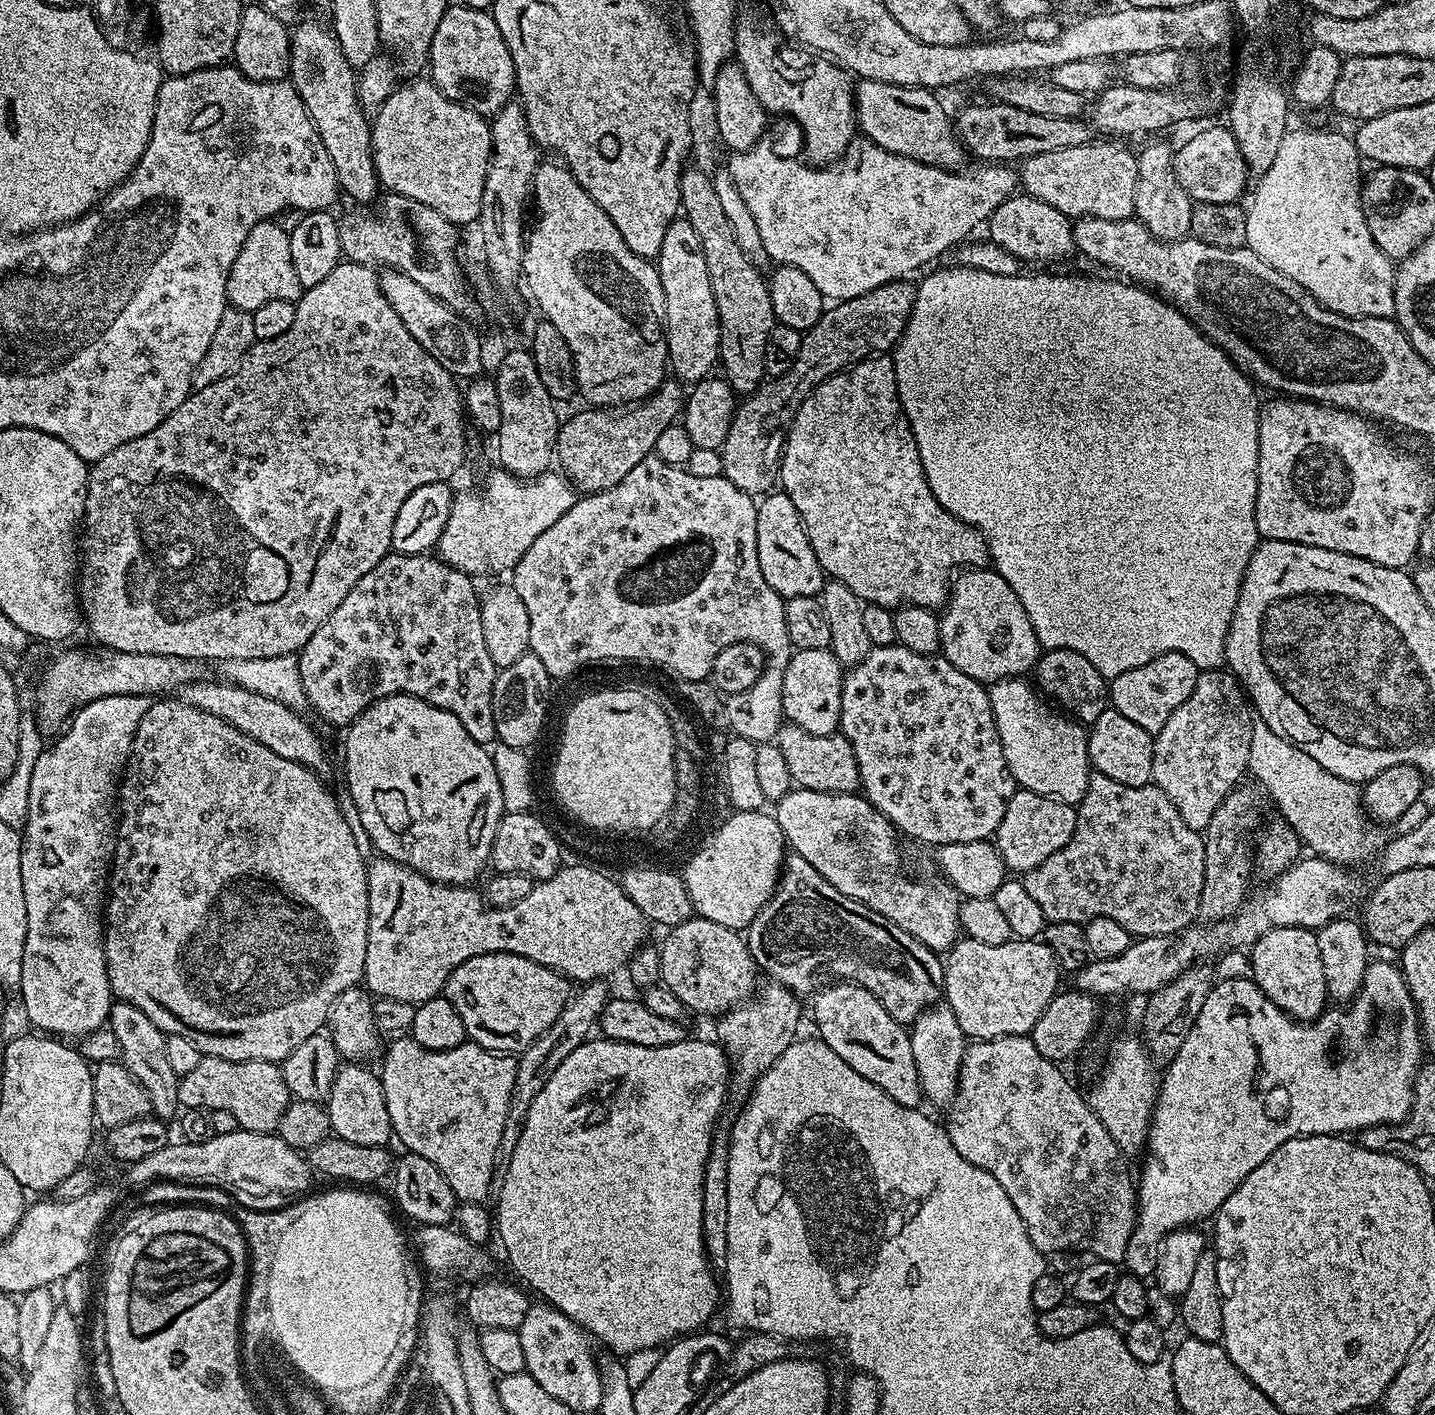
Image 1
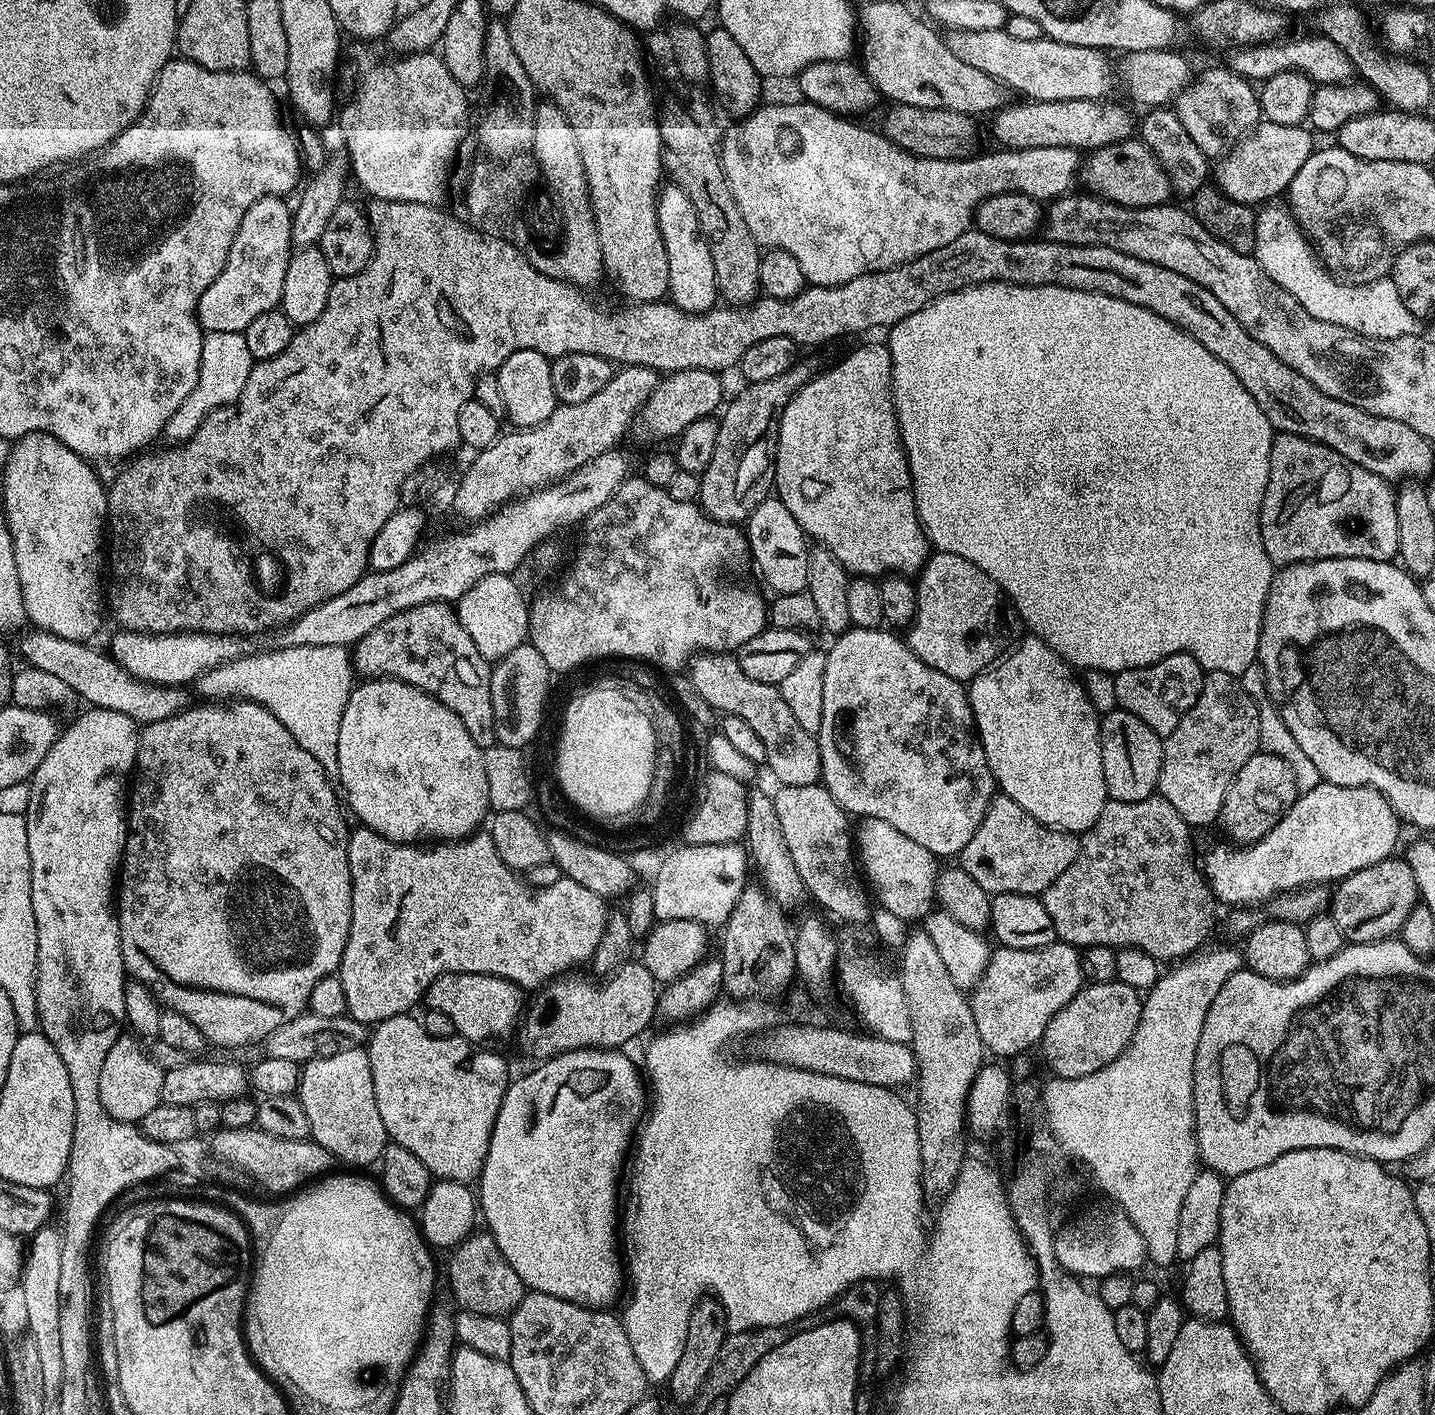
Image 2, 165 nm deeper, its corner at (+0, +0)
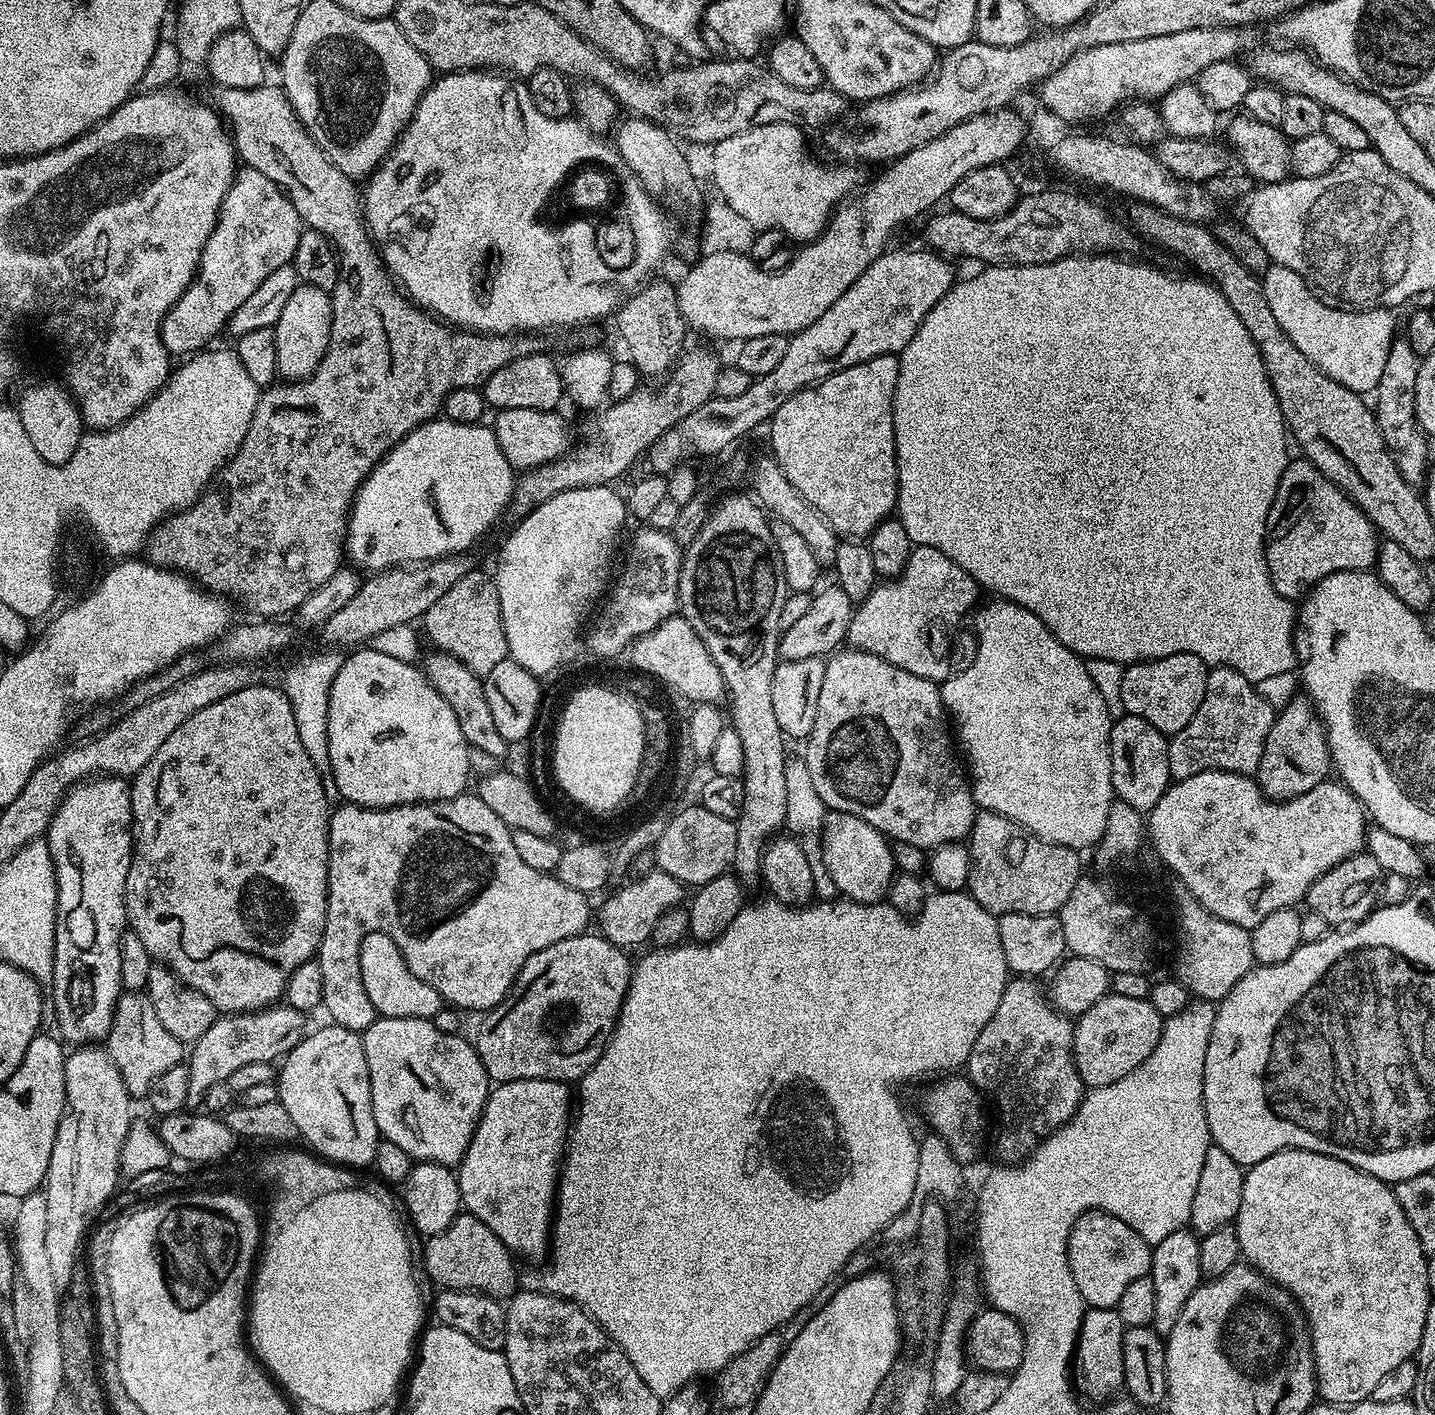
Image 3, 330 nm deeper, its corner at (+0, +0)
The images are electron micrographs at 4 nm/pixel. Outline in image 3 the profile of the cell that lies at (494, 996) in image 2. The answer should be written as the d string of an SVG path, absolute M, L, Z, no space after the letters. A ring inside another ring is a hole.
M371 932L362 938L358 950L358 970L362 974L362 986L370 997L370 1006L374 1006L377 1017L432 1020L446 1008L442 994L438 994L434 986L422 982L410 971L404 955L384 932Z

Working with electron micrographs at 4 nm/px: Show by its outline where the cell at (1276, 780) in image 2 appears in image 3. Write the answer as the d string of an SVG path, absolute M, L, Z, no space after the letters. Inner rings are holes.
M1298 694L1285 708L1277 711L1276 721L1270 726L1270 734L1266 734L1262 762L1258 762L1258 770L1254 774L1259 791L1269 800L1293 800L1306 794L1306 790L1314 790L1314 786L1325 783L1331 768L1332 755L1328 753L1324 723L1317 716L1307 695Z

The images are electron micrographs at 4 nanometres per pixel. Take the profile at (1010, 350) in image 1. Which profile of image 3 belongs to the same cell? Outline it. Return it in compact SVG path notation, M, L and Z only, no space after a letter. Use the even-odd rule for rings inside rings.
M1069 254L1049 264L998 264L984 266L977 276L969 280L953 283L952 289L926 314L922 326L910 338L910 342L899 353L900 373L894 394L894 434L896 435L896 469L898 470L898 494L896 495L895 515L906 526L906 534L910 534L913 545L930 546L934 550L942 550L950 562L958 562L970 578L974 578L985 593L1014 602L1030 614L1041 620L1070 651L1081 658L1110 658L1110 662L1118 662L1125 666L1141 660L1157 660L1170 654L1189 652L1209 666L1238 670L1253 684L1262 682L1262 678L1270 678L1273 674L1286 674L1297 667L1296 658L1296 618L1298 608L1288 600L1270 582L1270 574L1266 566L1264 545L1268 531L1268 515L1274 502L1274 494L1278 494L1278 482L1290 463L1290 433L1284 422L1284 415L1278 406L1278 398L1274 394L1259 348L1250 338L1250 330L1242 326L1242 318L1234 314L1234 306L1226 302L1226 298L1215 284L1204 278L1195 280L1192 276L1171 276L1152 264L1135 264L1132 260L1119 260L1116 254Z

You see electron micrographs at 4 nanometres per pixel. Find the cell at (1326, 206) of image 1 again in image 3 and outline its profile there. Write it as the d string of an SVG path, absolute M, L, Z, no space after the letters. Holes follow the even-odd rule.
M1282 264L1269 265L1267 271L1262 274L1261 284L1263 292L1266 294L1266 302L1269 303L1270 310L1273 311L1274 319L1290 337L1290 342L1294 342L1294 346L1298 346L1298 350L1302 350L1302 354L1306 354L1306 358L1310 358L1327 376L1334 378L1334 382L1346 386L1351 392L1375 393L1378 378L1382 378L1382 370L1386 366L1386 356L1390 354L1392 342L1398 336L1396 320L1392 317L1395 315L1389 309L1345 310L1331 308L1325 300L1320 299L1308 287L1303 278Z

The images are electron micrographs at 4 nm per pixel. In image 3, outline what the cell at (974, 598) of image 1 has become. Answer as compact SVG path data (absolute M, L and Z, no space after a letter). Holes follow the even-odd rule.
M930 546L913 547L900 576L877 583L873 592L855 605L848 627L847 643L864 652L878 654L918 678L943 682L948 679L948 651L952 635L964 615L977 607L982 589L958 562L950 562L942 550Z

